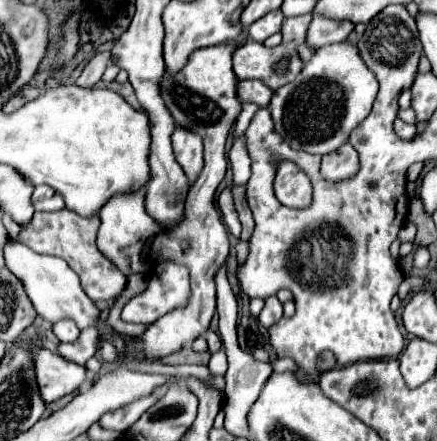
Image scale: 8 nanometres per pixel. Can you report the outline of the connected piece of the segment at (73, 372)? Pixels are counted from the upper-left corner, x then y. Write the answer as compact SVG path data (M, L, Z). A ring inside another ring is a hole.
M49 349L37 351L35 371L37 371L37 383L41 389L41 397L47 403L53 403L53 401L77 391L85 383L89 383L87 369L83 365L67 361L65 357L61 357Z

